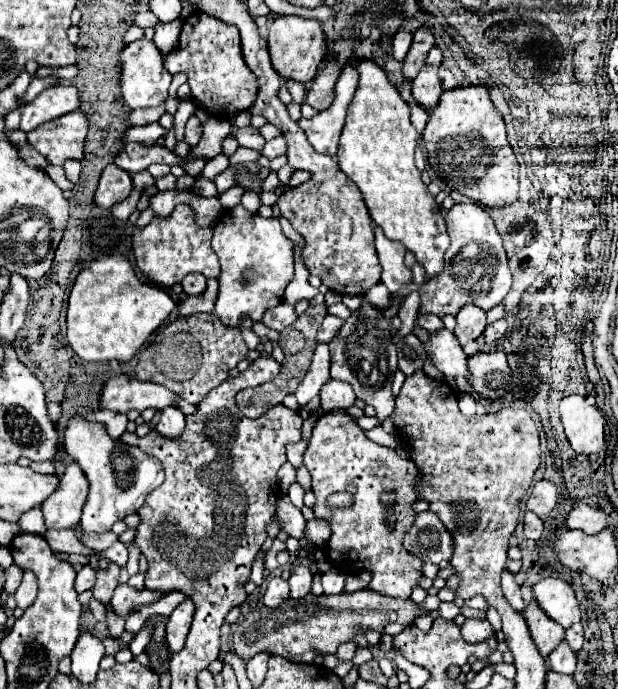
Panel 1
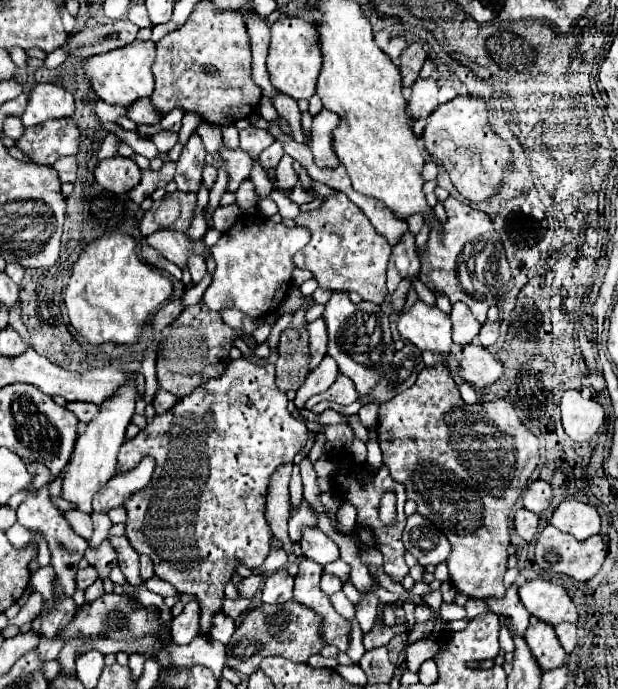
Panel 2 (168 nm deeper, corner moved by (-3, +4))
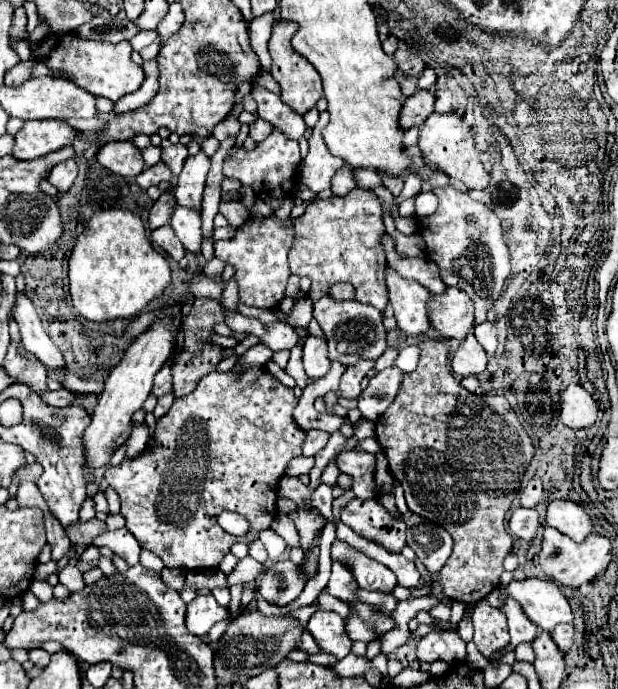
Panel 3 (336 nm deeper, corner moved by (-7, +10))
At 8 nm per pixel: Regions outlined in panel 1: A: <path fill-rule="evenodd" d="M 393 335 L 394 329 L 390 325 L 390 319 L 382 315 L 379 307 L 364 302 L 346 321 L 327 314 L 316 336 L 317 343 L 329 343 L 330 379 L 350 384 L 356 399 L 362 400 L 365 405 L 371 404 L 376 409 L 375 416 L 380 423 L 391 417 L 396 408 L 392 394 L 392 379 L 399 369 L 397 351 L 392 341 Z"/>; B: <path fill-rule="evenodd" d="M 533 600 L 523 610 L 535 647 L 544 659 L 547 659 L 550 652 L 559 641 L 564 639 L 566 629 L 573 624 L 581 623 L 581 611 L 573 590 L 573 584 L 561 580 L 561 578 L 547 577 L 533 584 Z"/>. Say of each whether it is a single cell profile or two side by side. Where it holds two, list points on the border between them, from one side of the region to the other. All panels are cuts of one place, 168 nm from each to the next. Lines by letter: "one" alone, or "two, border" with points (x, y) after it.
A: two, border (345, 321), (337, 332), (329, 343)
B: two, border (534, 598), (545, 612), (565, 629)

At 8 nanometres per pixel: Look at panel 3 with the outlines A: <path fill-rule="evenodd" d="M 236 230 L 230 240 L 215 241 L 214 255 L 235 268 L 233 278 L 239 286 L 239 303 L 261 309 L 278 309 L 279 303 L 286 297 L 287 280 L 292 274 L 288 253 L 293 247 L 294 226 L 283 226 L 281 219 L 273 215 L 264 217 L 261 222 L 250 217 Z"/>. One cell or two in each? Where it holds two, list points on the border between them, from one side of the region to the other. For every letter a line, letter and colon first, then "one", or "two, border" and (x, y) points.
A: one

